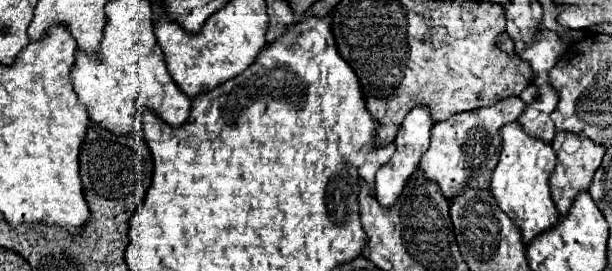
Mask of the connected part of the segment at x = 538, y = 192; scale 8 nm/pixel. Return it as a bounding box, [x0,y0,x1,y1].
[492,123,560,245]

